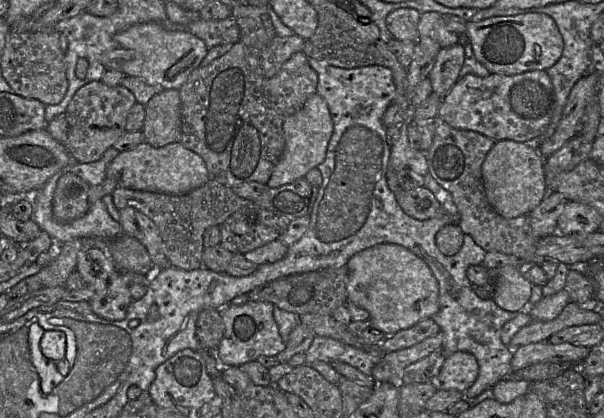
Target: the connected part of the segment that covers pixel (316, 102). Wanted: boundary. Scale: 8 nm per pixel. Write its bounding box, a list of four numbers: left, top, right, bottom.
[266,94,333,188]

